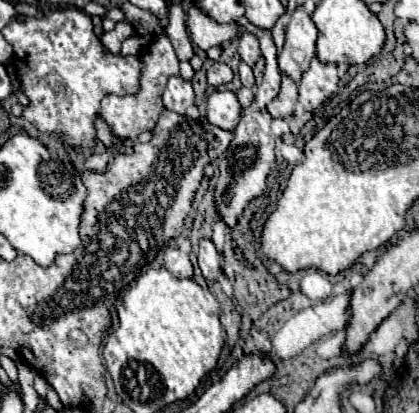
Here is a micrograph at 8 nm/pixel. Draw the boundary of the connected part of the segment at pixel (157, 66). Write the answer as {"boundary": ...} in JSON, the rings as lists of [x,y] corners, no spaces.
{"boundary":[[[160,36],[158,40],[152,42],[152,46],[140,54],[140,60],[142,60],[142,88],[138,94],[134,96],[106,96],[102,100],[102,118],[108,122],[108,126],[112,128],[112,134],[116,138],[134,138],[138,136],[142,130],[152,130],[154,124],[156,124],[156,118],[158,114],[162,112],[162,100],[160,100],[160,94],[162,94],[162,88],[166,84],[166,80],[174,74],[178,74],[178,58],[174,54],[174,48],[170,44],[170,40],[166,36]]]}

